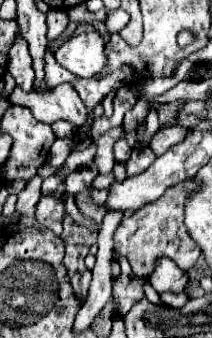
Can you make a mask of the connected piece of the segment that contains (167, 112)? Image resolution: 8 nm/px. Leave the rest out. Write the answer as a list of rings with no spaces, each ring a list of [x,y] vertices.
[[[176,101],[176,103],[168,103],[168,105],[154,105],[154,109],[158,109],[158,119],[160,119],[160,125],[164,123],[170,123],[172,121],[176,123],[176,111],[182,107],[182,101]]]

